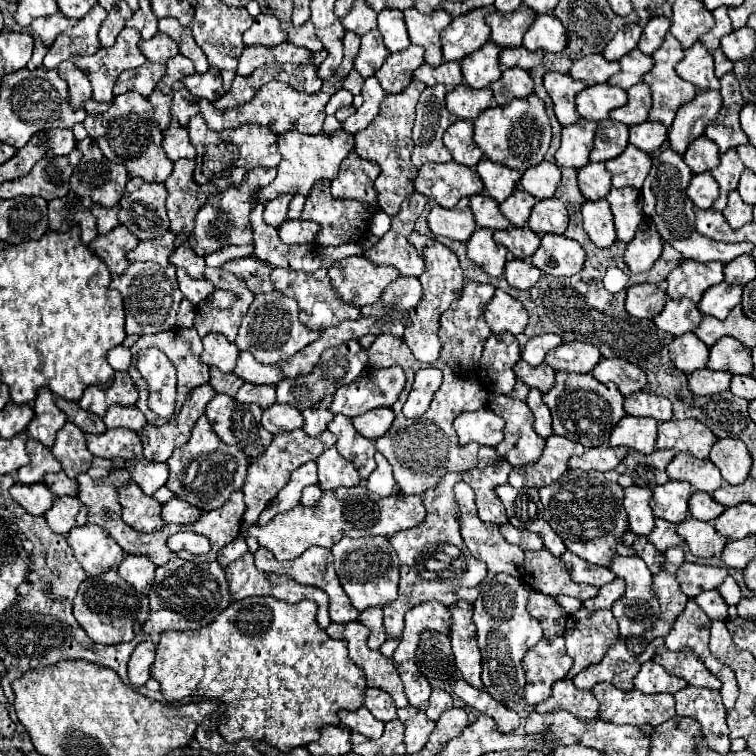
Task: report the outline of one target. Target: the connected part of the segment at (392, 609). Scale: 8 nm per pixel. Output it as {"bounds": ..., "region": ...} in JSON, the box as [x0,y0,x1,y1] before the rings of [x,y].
{"bounds":[384,473,488,637],"region":[[[448,473],[440,483],[426,493],[422,493],[422,501],[426,507],[426,519],[412,529],[394,533],[390,537],[390,543],[400,559],[400,591],[398,599],[384,605],[384,627],[390,637],[400,637],[404,631],[404,615],[414,605],[420,605],[424,601],[442,601],[444,605],[454,605],[458,601],[456,591],[460,587],[476,587],[484,581],[488,575],[486,563],[480,559],[474,559],[470,551],[466,549],[460,527],[456,521],[458,505],[454,501],[452,487],[462,481],[460,473]]]}

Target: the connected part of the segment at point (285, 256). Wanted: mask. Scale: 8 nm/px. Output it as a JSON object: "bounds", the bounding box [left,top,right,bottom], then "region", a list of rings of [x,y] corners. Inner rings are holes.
{"bounds":[250,203,362,271],"region":[[[258,203],[252,213],[250,213],[250,225],[252,225],[252,235],[254,235],[254,247],[256,247],[256,257],[262,261],[272,263],[274,267],[282,267],[282,269],[294,269],[294,271],[316,271],[320,267],[330,269],[330,265],[338,259],[350,257],[350,255],[362,255],[362,247],[358,243],[350,243],[350,245],[340,245],[340,247],[318,247],[318,243],[308,243],[308,245],[286,245],[280,241],[278,237],[278,229],[272,229],[270,225],[264,223],[262,219],[262,211],[264,211],[264,203]]]}

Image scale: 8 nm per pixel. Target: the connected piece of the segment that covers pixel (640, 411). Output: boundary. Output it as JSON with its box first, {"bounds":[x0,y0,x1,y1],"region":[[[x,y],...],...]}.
{"bounds":[624,391,672,423],"region":[[[640,391],[634,395],[628,395],[624,399],[624,409],[628,415],[636,415],[636,417],[652,417],[658,423],[664,423],[668,419],[672,419],[672,403],[664,397]]]}

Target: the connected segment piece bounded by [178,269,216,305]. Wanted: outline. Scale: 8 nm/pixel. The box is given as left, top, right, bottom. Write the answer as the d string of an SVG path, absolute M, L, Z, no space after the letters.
M178 269L178 285L180 285L180 291L184 293L184 297L186 297L188 301L192 301L194 305L200 303L202 299L210 297L210 295L216 291L214 285L212 285L208 279L196 281L196 279L188 277L184 269Z

